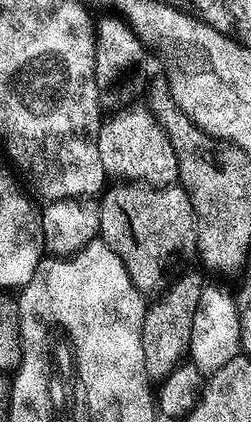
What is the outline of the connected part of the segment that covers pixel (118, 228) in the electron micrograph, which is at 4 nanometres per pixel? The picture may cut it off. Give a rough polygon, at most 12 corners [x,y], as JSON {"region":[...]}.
{"region":[[116,182],[99,239],[159,294],[196,252],[186,190]]}

